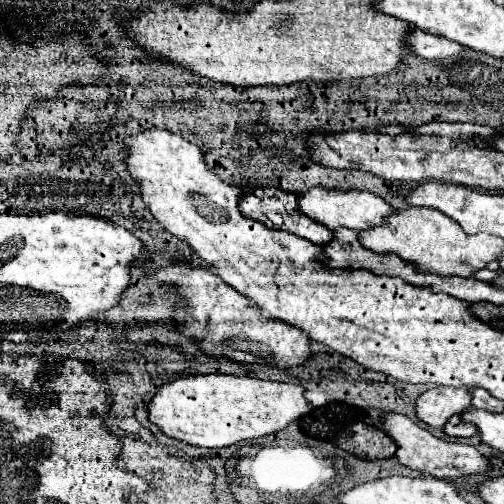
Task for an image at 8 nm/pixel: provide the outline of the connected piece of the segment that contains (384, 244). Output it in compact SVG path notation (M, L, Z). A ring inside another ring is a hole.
M405 208L395 210L387 216L385 224L359 230L359 242L363 248L377 254L397 254L405 262L413 264L419 272L431 272L439 276L463 276L471 278L477 270L495 262L495 256L503 250L503 240L497 236L475 234L467 236L455 220L443 216L443 212L435 212L431 208Z

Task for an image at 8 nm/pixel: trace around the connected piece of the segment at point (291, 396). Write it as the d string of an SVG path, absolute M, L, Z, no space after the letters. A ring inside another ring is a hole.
M227 374L183 376L179 380L163 384L155 392L153 400L147 404L147 414L149 414L149 420L157 424L159 430L169 438L187 442L191 446L201 446L201 448L223 448L241 440L253 440L253 438L279 432L289 422L309 414L309 402L305 400L303 392L305 388L297 384L281 384L281 382L247 378L247 376L227 376Z

